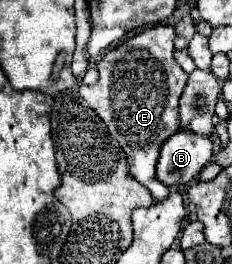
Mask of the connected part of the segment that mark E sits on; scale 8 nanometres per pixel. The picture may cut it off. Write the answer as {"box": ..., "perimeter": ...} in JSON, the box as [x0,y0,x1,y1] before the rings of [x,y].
{"box":[79,25,187,201],"perimeter":[[[171,25],[147,27],[123,45],[105,53],[97,63],[99,81],[93,87],[81,85],[79,95],[105,121],[113,139],[123,147],[131,175],[143,183],[155,201],[169,197],[169,187],[161,185],[153,173],[163,141],[177,133],[179,95],[187,85],[187,75],[173,59],[175,29]]]}

